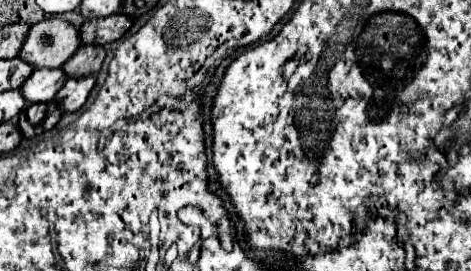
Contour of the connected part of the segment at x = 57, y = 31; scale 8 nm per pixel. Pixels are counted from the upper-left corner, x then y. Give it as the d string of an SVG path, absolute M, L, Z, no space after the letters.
M52 17L30 27L20 59L32 63L36 69L62 67L80 45L78 27L66 19Z

